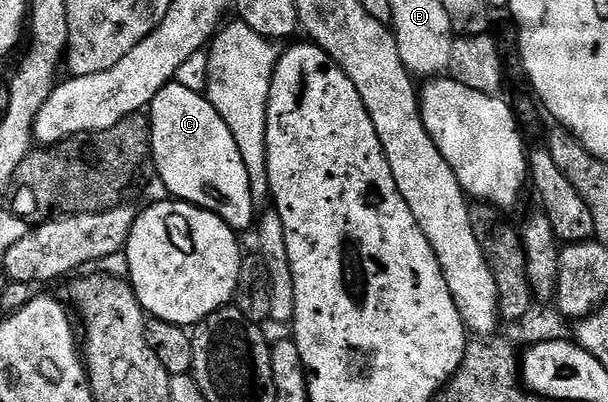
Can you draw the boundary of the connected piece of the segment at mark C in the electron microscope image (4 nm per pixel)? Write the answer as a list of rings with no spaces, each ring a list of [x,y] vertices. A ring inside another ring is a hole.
[[[175,79],[154,95],[150,106],[151,164],[171,196],[218,215],[232,229],[251,230],[258,207],[252,200],[250,175],[242,163],[242,151],[226,127],[226,119],[203,92],[182,86]]]

